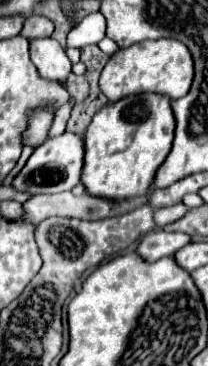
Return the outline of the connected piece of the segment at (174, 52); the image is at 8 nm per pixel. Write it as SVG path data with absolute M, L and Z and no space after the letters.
M156 39L134 43L126 49L118 49L100 75L100 91L108 97L110 103L124 99L128 95L140 93L160 93L170 99L180 99L188 93L192 83L192 55L188 47L176 39Z

